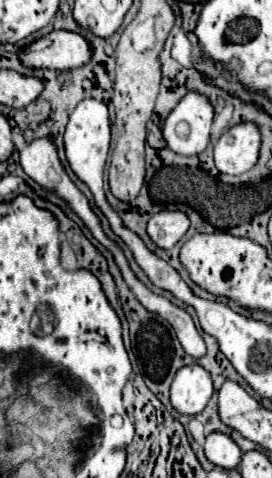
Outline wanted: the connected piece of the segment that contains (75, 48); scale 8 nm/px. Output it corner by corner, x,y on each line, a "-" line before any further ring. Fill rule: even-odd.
54,30
48,34
52,44
40,52
20,52
20,60
26,66
34,68
50,68
50,70
74,70
88,60
92,60
94,48
92,44
80,36
78,32
70,30

